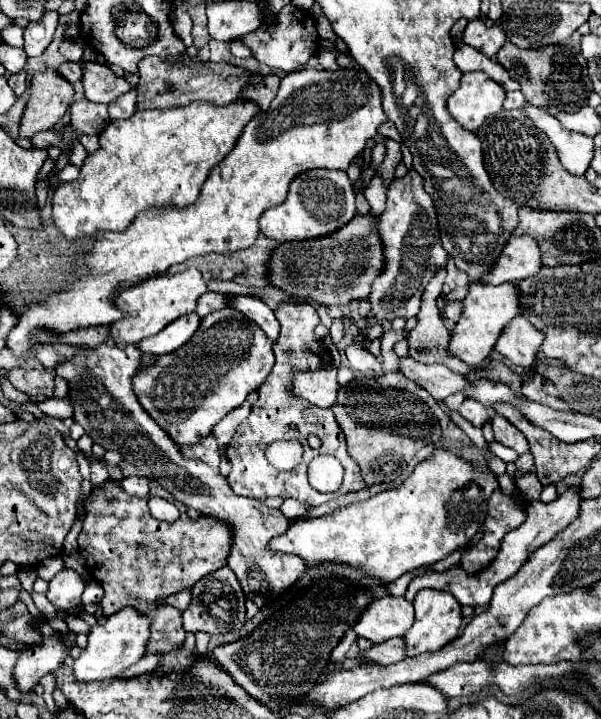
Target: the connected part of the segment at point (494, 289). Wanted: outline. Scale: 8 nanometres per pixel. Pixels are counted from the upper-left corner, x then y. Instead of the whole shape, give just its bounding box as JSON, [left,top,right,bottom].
[447,282,519,366]

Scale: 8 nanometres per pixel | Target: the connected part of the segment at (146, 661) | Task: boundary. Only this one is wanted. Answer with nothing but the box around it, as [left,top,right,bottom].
[118,654,162,680]

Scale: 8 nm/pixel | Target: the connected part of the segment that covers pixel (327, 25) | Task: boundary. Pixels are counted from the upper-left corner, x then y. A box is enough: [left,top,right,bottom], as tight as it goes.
[317,15,337,42]

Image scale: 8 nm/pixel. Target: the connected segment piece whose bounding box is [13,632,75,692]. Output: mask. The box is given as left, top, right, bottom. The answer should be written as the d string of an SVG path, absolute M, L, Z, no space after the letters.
M71 632L69 640L63 636L47 636L39 648L27 648L27 652L21 652L13 670L13 680L19 692L31 692L45 674L57 670L73 646L75 634Z

